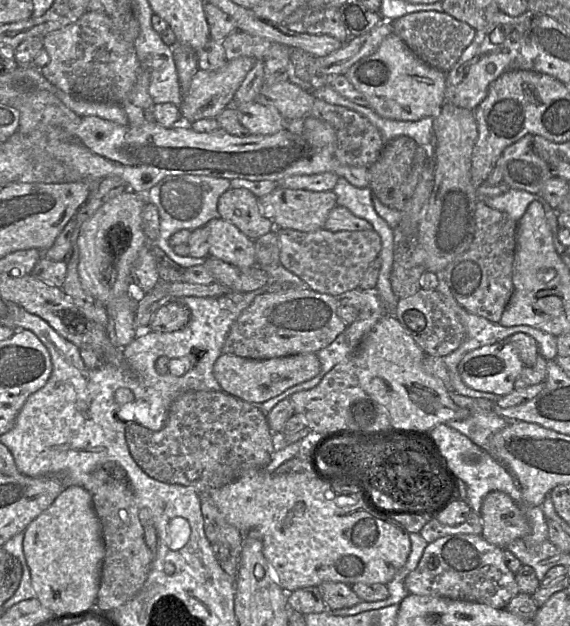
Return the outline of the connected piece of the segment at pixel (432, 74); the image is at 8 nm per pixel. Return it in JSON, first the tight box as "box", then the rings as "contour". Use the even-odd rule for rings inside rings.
{"box":[345,33,446,121],"contour":[[[394,33],[388,35],[371,55],[352,65],[345,76],[361,92],[379,116],[399,121],[416,121],[435,116],[444,101],[446,74],[422,61]]]}

